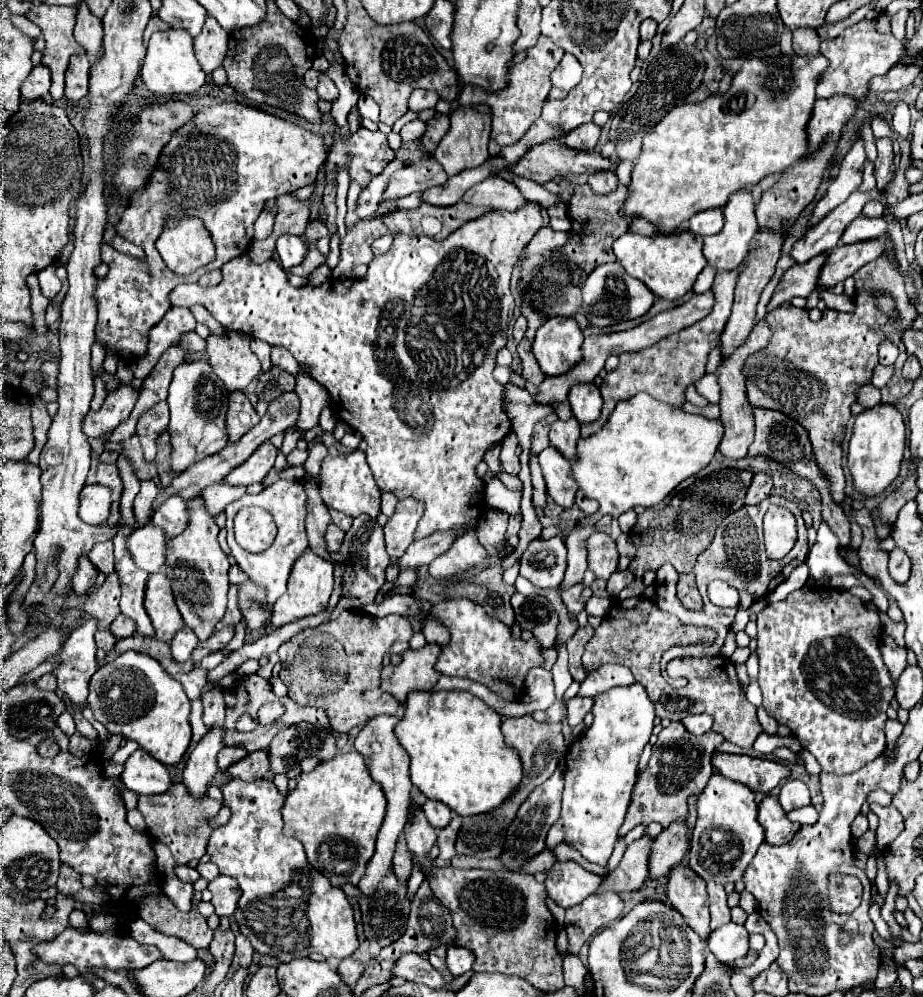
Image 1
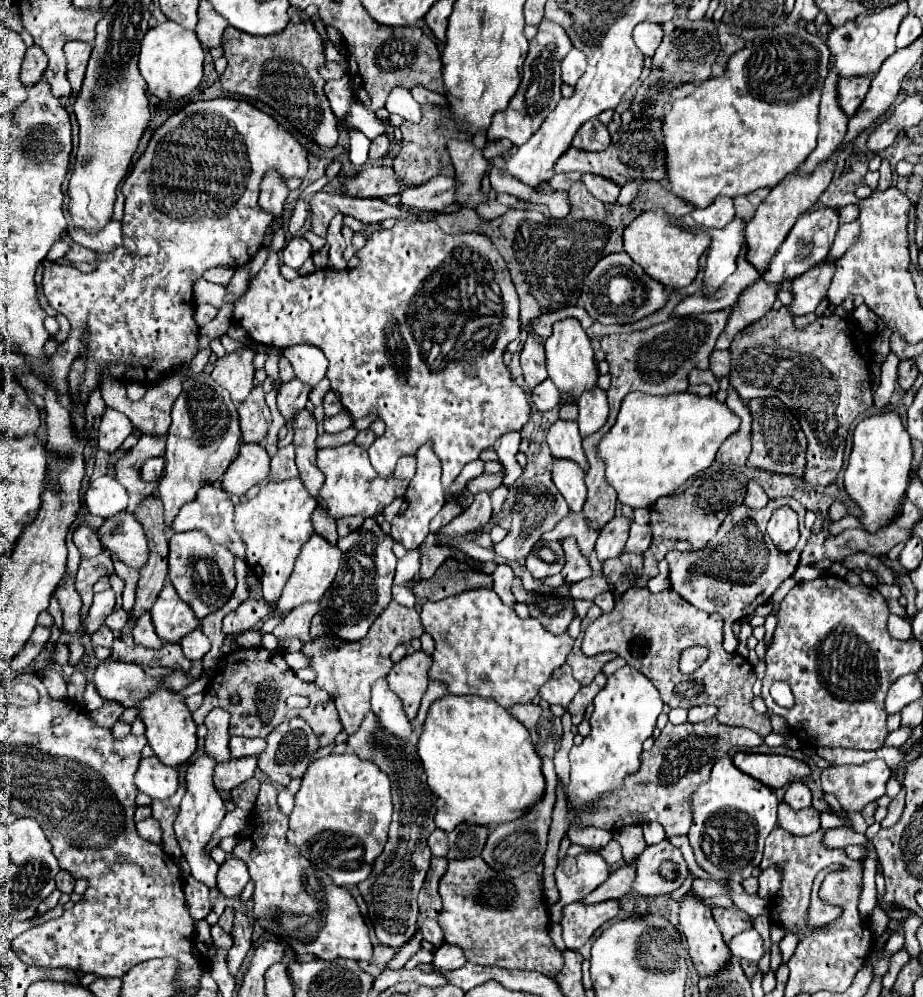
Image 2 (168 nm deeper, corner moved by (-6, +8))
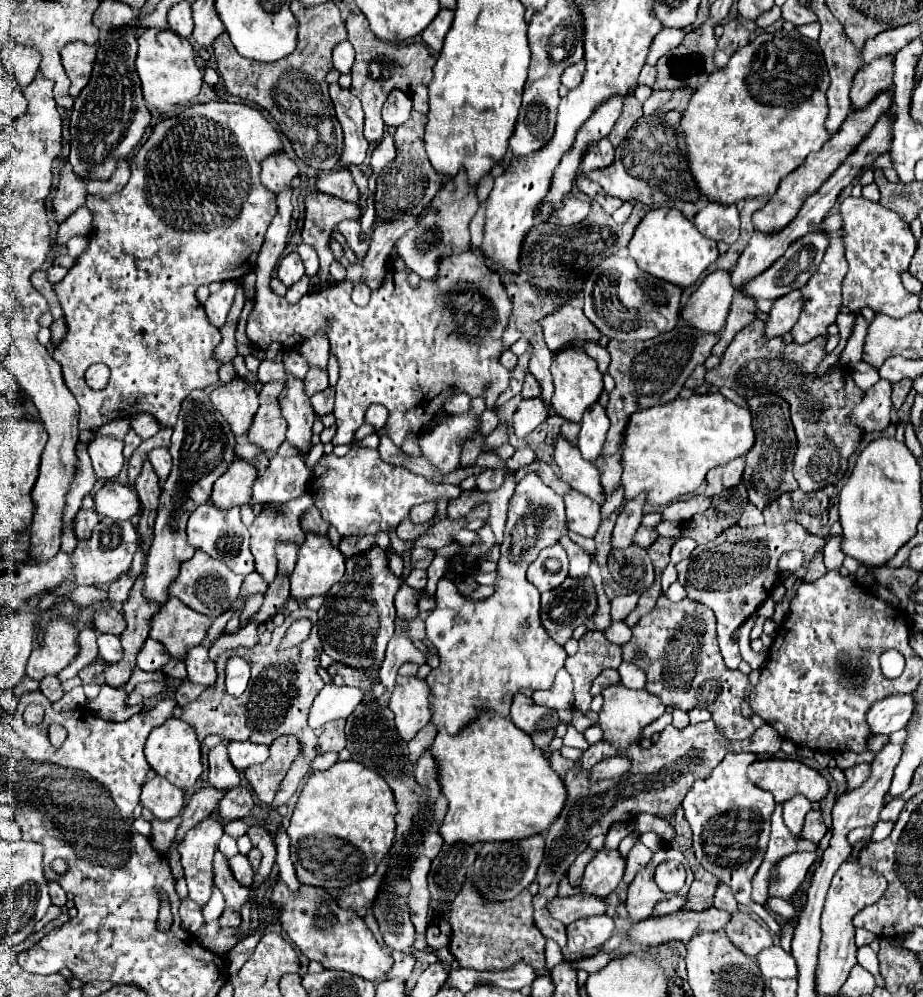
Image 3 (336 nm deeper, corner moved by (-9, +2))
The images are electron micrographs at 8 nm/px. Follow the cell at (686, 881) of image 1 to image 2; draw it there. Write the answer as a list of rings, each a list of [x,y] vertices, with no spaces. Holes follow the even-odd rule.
[[[683,896],[683,900],[679,904],[681,904],[681,914],[679,914],[681,932],[683,932],[683,938],[687,942],[687,952],[691,956],[691,962],[693,962],[697,974],[705,976],[705,978],[719,974],[721,970],[725,970],[729,966],[731,950],[725,944],[725,940],[719,932],[719,926],[715,924],[715,920],[711,916],[711,910],[695,896]]]

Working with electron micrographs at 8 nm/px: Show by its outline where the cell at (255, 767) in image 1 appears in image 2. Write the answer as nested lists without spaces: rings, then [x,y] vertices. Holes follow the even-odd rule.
[[[239,758],[239,760],[229,760],[227,764],[217,764],[213,772],[213,784],[221,792],[229,792],[231,788],[239,786],[241,782],[249,780],[253,772],[257,770],[257,758]]]

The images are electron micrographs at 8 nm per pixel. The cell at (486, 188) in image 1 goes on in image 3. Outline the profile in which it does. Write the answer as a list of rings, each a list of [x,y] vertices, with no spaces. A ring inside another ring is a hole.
[[[566,198],[566,202],[562,202],[562,206],[558,210],[554,210],[554,214],[548,218],[554,224],[562,224],[562,226],[572,226],[582,222],[590,212],[590,202],[580,202],[578,198]]]

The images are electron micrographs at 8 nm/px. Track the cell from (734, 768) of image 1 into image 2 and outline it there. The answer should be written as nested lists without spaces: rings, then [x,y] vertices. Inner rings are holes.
[[[739,752],[733,756],[735,766],[753,776],[755,780],[763,782],[765,786],[777,790],[783,788],[789,780],[803,780],[811,774],[811,768],[795,758],[777,756],[777,754],[745,754]]]

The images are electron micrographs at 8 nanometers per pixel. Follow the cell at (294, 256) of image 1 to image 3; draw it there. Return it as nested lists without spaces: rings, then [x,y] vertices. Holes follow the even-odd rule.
[[[292,252],[288,254],[280,266],[278,266],[278,278],[286,284],[286,286],[292,286],[296,284],[300,278],[304,276],[304,262],[300,258],[298,252]]]

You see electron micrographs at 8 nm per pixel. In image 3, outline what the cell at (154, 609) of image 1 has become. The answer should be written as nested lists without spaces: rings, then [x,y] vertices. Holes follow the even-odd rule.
[[[168,598],[166,606],[162,606],[152,620],[150,636],[164,644],[164,648],[174,658],[184,658],[190,648],[198,646],[212,620],[190,610],[186,604],[178,602],[178,598]]]

